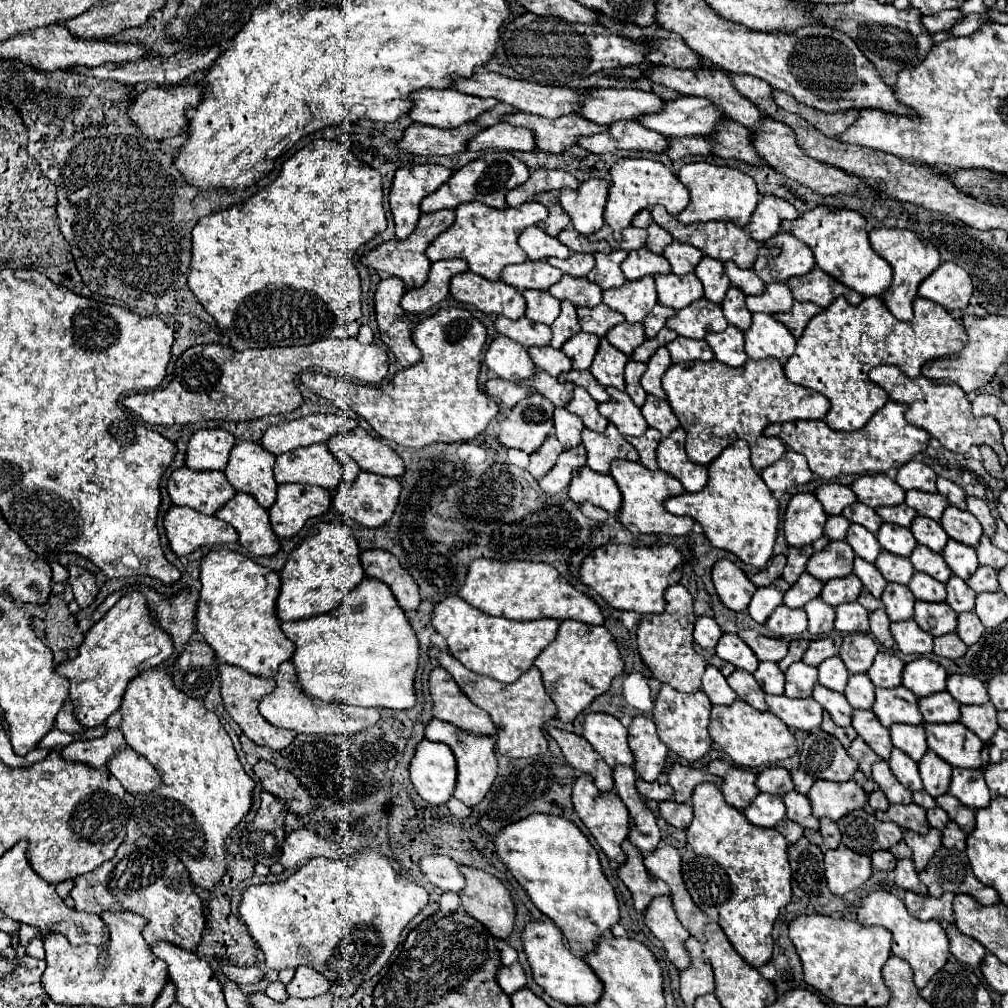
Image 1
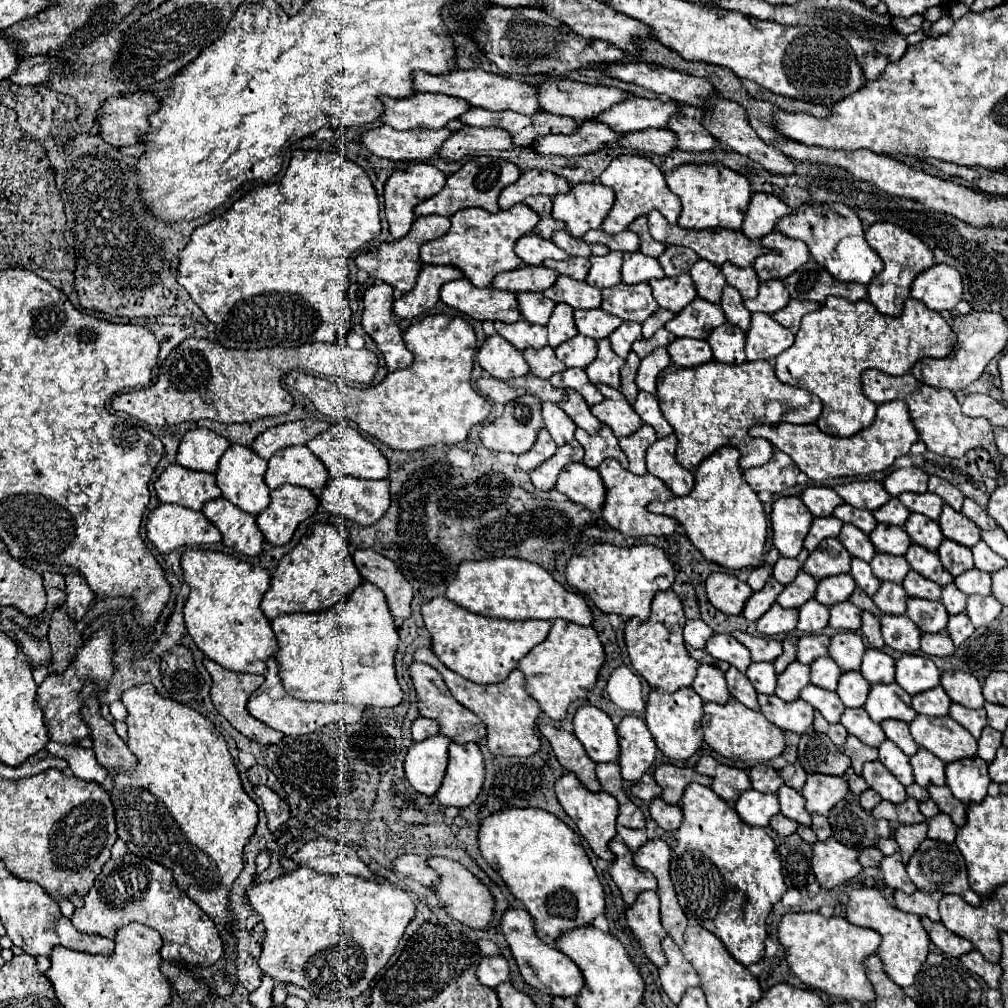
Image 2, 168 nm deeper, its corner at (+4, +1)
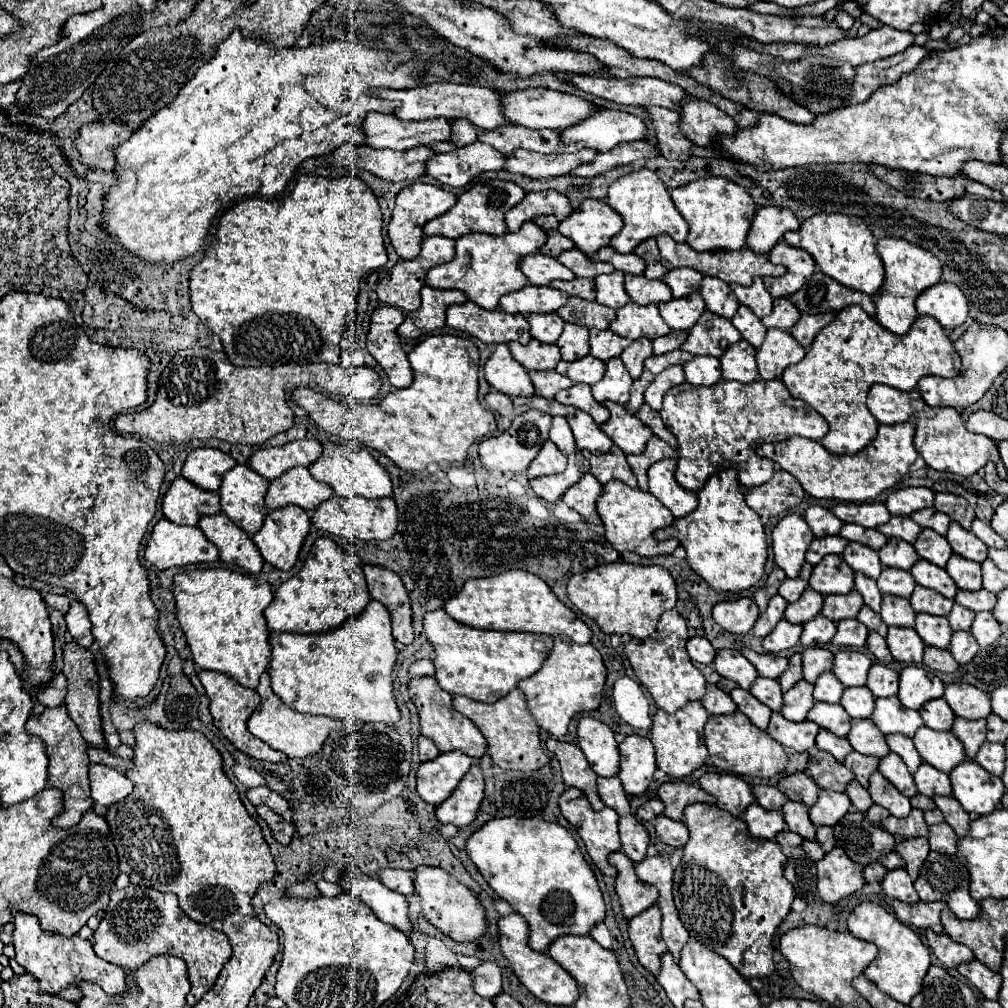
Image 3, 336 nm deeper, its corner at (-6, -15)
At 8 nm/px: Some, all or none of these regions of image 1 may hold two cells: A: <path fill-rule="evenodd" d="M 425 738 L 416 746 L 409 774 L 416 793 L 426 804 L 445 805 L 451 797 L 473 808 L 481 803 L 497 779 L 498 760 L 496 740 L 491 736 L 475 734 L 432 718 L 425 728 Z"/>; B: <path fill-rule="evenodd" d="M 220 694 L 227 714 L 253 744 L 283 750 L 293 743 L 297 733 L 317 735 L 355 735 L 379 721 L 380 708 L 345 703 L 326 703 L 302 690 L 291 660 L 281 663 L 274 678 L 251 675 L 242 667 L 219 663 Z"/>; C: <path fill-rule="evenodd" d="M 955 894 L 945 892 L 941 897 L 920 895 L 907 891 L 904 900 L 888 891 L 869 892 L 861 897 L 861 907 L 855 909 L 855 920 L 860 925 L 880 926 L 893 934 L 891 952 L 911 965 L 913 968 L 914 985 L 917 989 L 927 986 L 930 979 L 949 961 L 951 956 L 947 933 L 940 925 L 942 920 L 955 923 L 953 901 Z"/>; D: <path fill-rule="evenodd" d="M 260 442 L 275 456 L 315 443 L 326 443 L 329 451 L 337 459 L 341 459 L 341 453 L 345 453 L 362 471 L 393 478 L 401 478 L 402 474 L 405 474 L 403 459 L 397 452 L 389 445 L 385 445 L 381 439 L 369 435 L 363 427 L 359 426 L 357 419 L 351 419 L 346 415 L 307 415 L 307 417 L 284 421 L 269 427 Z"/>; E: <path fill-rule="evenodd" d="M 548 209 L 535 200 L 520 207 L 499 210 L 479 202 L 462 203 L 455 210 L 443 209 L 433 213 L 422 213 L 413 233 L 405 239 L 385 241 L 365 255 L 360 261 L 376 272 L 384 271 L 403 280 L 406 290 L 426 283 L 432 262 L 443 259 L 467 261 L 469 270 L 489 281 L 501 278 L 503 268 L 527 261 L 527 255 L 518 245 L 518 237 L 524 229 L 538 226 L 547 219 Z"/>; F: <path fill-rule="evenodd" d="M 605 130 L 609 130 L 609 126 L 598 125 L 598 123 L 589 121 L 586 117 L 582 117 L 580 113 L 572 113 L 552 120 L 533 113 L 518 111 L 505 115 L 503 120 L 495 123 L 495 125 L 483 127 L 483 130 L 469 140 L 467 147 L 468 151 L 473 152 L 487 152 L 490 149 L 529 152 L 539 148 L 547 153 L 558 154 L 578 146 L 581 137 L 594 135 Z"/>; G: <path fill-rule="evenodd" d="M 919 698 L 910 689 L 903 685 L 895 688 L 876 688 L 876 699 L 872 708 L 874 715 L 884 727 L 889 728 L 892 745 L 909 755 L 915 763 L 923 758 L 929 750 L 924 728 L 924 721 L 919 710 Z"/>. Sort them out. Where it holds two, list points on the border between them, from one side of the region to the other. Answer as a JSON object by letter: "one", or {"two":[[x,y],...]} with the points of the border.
{"A":{"two":[[425,738],[444,742],[454,755],[457,770],[456,782],[452,792],[453,796]]},"B":{"two":[[274,677],[275,686],[258,703],[258,710],[275,726],[289,728],[296,733]]},"C":{"two":[[904,900],[906,910],[913,916],[921,920],[931,919],[939,922]]},"D":{"two":[[358,426],[345,432],[333,434],[325,442]]},"E":{"two":[[454,210],[453,221],[426,247],[426,257],[431,262]]},"F":{"two":[[501,120],[506,120],[515,126],[528,128],[534,136],[536,147]]},"G":{"two":[[923,724],[896,722],[889,728]]}}

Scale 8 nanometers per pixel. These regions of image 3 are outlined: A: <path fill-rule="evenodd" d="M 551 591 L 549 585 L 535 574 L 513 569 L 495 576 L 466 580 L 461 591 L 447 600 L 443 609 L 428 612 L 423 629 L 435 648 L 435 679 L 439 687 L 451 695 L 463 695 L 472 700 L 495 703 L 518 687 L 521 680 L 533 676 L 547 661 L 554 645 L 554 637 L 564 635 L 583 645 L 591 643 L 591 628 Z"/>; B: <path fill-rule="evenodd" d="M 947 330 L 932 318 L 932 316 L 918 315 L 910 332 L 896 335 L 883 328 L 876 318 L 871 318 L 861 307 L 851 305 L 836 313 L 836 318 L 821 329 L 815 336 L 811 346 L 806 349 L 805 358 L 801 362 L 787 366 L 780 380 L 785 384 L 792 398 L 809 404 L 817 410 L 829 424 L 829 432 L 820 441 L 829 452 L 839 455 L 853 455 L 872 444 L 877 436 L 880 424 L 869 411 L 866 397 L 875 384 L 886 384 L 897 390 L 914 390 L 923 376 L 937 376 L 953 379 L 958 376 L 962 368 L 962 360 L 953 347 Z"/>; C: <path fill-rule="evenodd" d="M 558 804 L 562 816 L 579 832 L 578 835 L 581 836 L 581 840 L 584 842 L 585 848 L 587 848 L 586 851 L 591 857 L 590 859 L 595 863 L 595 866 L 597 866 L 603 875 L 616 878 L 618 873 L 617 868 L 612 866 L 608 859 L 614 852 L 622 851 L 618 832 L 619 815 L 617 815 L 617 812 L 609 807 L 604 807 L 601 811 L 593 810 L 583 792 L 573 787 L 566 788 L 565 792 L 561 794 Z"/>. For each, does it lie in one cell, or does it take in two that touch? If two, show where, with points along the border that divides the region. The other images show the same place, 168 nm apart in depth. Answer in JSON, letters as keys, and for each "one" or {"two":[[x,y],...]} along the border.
{"A":{"two":[[443,609],[458,621],[473,627],[540,633],[553,637]]},"B":"one","C":"one"}

